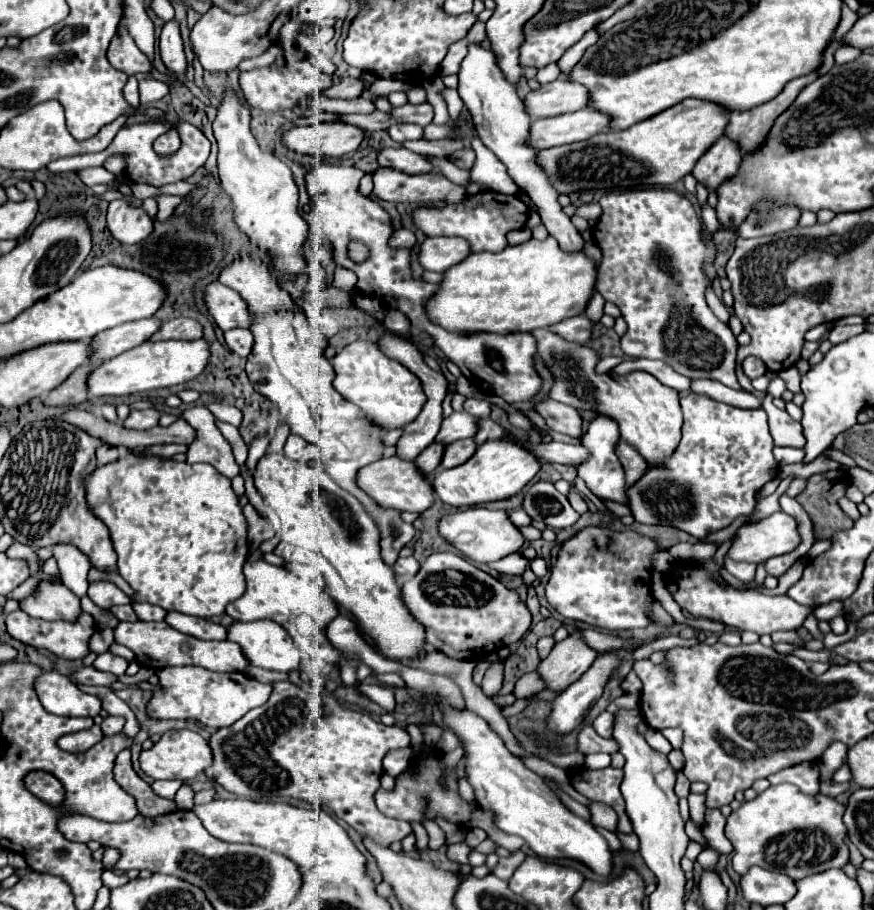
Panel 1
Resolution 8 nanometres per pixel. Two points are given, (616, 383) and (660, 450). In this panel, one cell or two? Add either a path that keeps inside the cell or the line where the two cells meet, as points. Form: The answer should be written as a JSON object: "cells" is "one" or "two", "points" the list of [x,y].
{"cells":"one","points":[[658,440]]}

